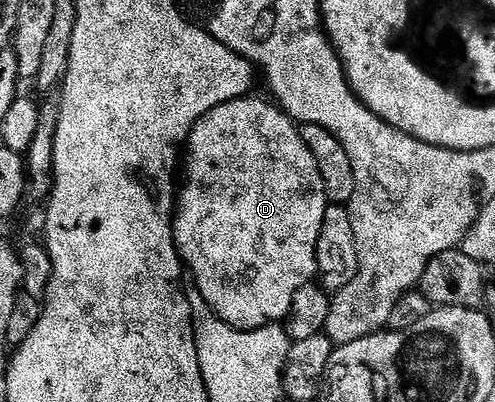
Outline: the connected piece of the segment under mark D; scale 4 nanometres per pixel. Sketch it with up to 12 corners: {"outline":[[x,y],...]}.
{"outline":[[257,95],[183,149],[173,238],[243,331],[318,276],[331,202],[298,122]]}

